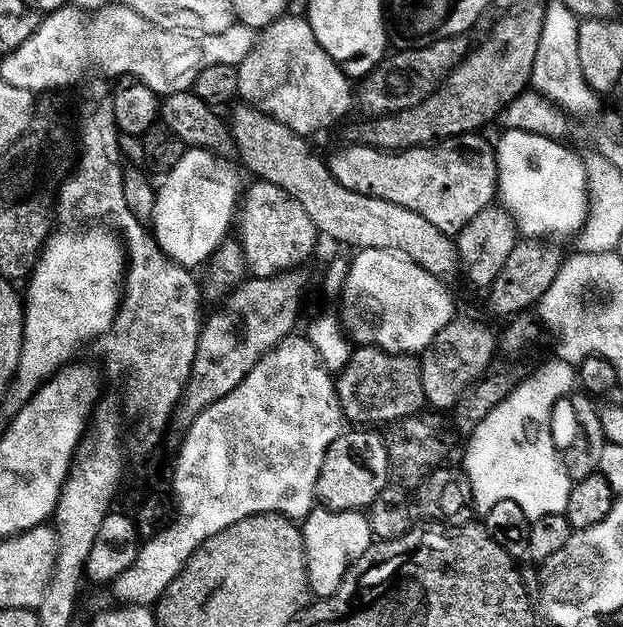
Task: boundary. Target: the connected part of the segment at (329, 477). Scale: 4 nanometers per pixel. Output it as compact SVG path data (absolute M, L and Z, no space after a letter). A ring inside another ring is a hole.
M357 428L344 431L326 453L317 476L316 499L334 512L367 510L390 485L391 461L386 439L378 431Z

